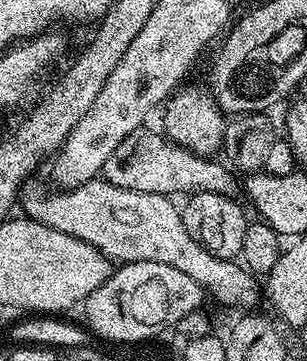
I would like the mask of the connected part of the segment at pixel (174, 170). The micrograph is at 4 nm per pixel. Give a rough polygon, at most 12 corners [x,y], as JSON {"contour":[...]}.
{"contour":[[141,128],[110,152],[103,181],[134,192],[221,194],[223,161]]}

